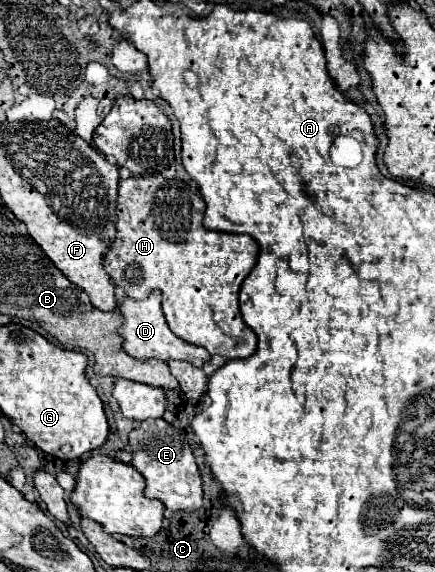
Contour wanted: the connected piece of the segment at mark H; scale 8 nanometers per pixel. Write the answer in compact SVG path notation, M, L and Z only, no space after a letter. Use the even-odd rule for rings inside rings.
M130 176L130 180L120 180L116 206L118 232L114 244L106 252L104 268L112 282L134 300L144 300L152 294L152 290L162 290L166 322L178 338L206 348L212 356L224 354L226 358L246 358L256 352L256 334L240 318L238 290L242 280L256 264L258 244L250 236L202 228L204 208L206 204L202 196L190 190L190 186L178 178L166 180L164 176ZM188 216L190 228L176 228L176 224L182 224L182 220L188 220Z

